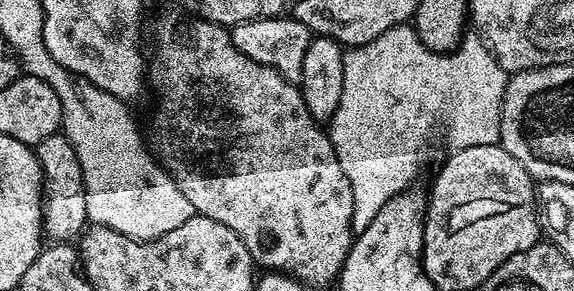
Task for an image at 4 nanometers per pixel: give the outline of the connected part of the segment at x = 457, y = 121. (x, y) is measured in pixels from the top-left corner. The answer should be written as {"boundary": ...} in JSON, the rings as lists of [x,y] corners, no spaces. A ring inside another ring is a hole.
{"boundary":[[[405,23],[390,27],[370,43],[349,48],[344,55],[342,99],[330,122],[330,136],[338,163],[342,163],[346,179],[350,179],[350,191],[354,191],[353,230],[356,233],[366,231],[378,211],[382,211],[394,195],[413,188],[415,181],[412,180],[419,175],[428,144],[435,139],[439,129],[444,132],[444,141],[452,151],[498,145],[502,99],[508,79],[509,74],[497,63],[492,50],[479,35],[465,36],[451,51],[437,51],[422,40],[411,24]]]}

